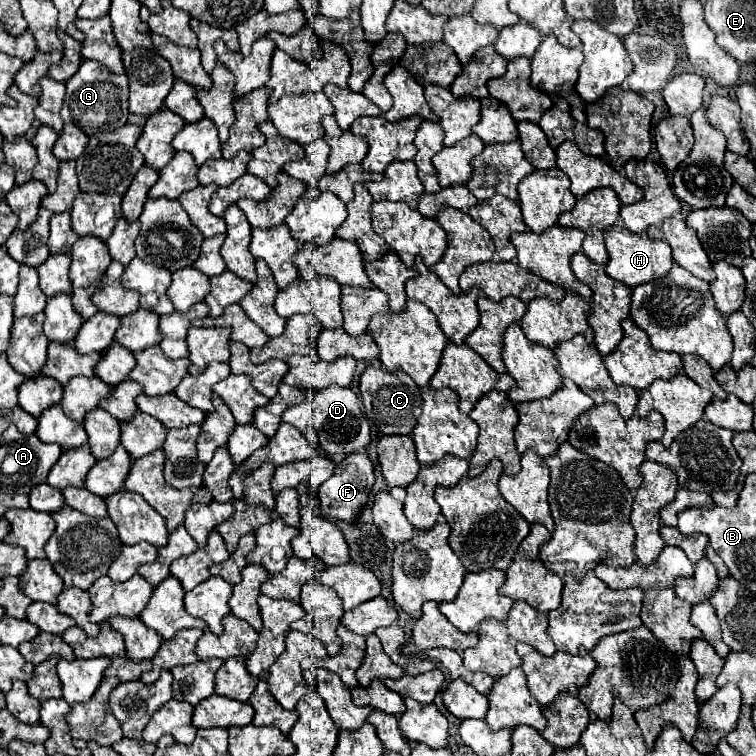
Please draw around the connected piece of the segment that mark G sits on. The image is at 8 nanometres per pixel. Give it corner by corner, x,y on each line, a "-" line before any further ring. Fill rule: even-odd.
82,60
80,70
66,82
62,120
78,126
88,136
114,132
124,126
128,120
128,78
124,74
112,74
100,62

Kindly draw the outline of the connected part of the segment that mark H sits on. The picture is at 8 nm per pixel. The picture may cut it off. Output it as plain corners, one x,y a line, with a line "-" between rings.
614,224
610,230
606,230
606,248
610,254
606,274
626,286
640,286
650,280
662,278
674,264
672,250
662,240
650,240
646,234
634,234
622,224

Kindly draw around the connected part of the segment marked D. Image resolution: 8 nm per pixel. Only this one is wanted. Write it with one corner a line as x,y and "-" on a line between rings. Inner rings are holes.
328,386
326,390
320,390
312,400
306,400
294,408
290,408
284,416
284,422
292,424
300,432
306,432
308,428
314,428
320,440
320,448
328,456
336,454
352,454
358,450
364,450
370,444
370,426
368,420
362,414
360,398
350,390
342,390
340,386

